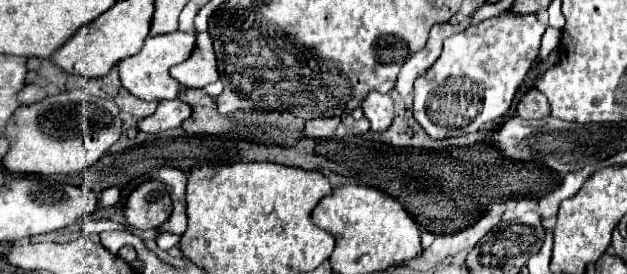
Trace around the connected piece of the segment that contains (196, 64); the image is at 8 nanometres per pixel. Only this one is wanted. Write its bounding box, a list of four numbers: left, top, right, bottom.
[170,33,220,89]

